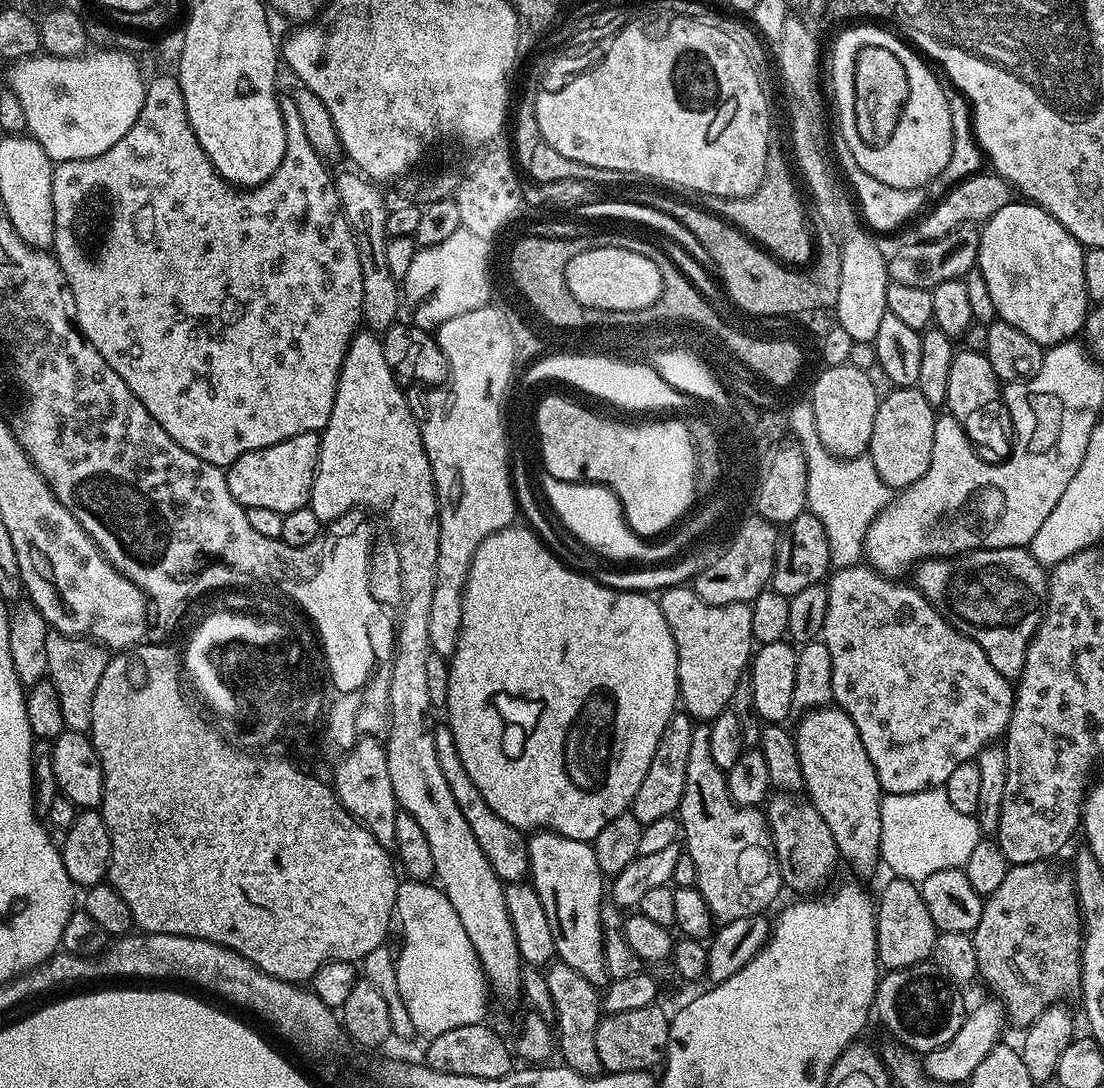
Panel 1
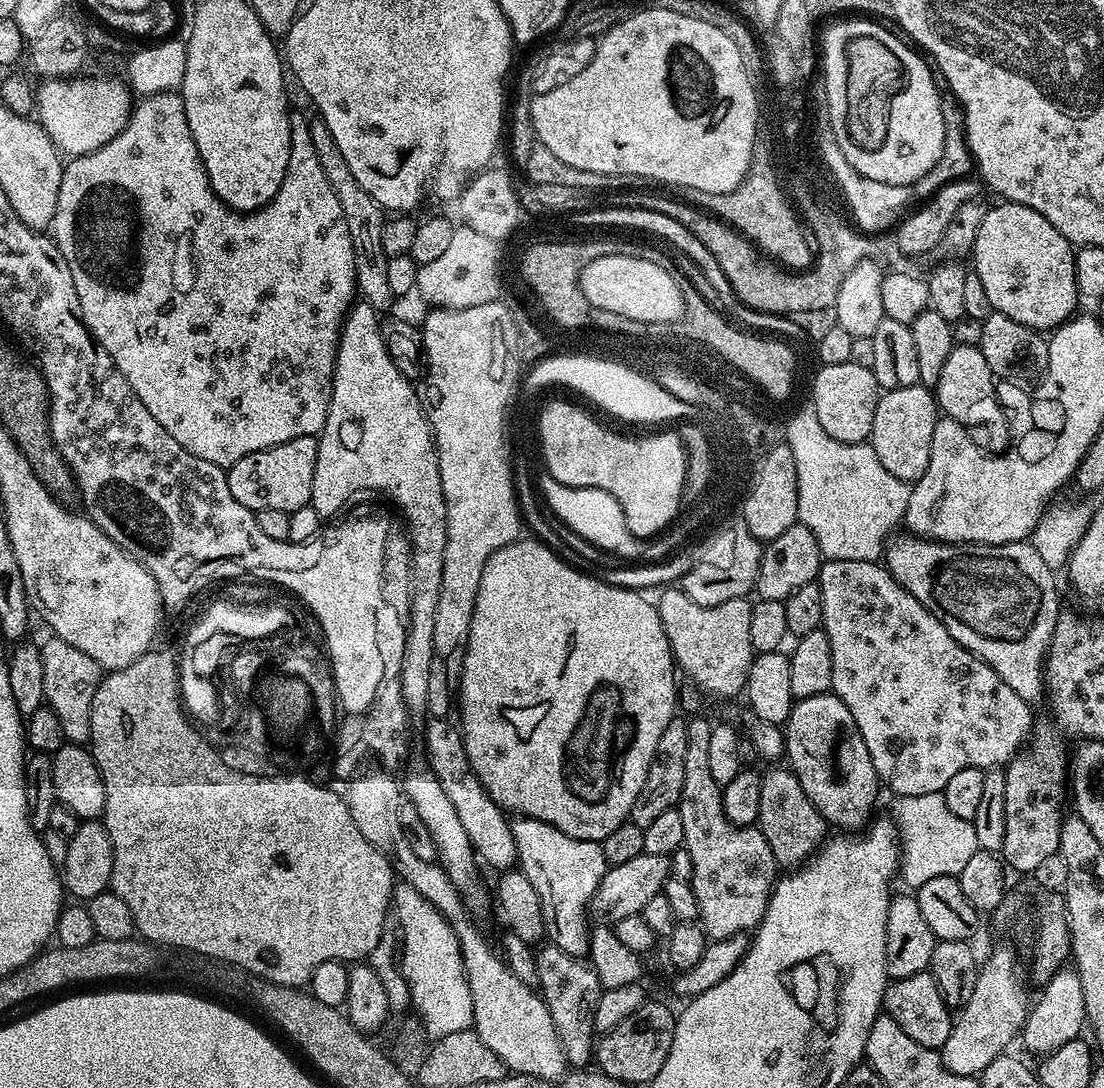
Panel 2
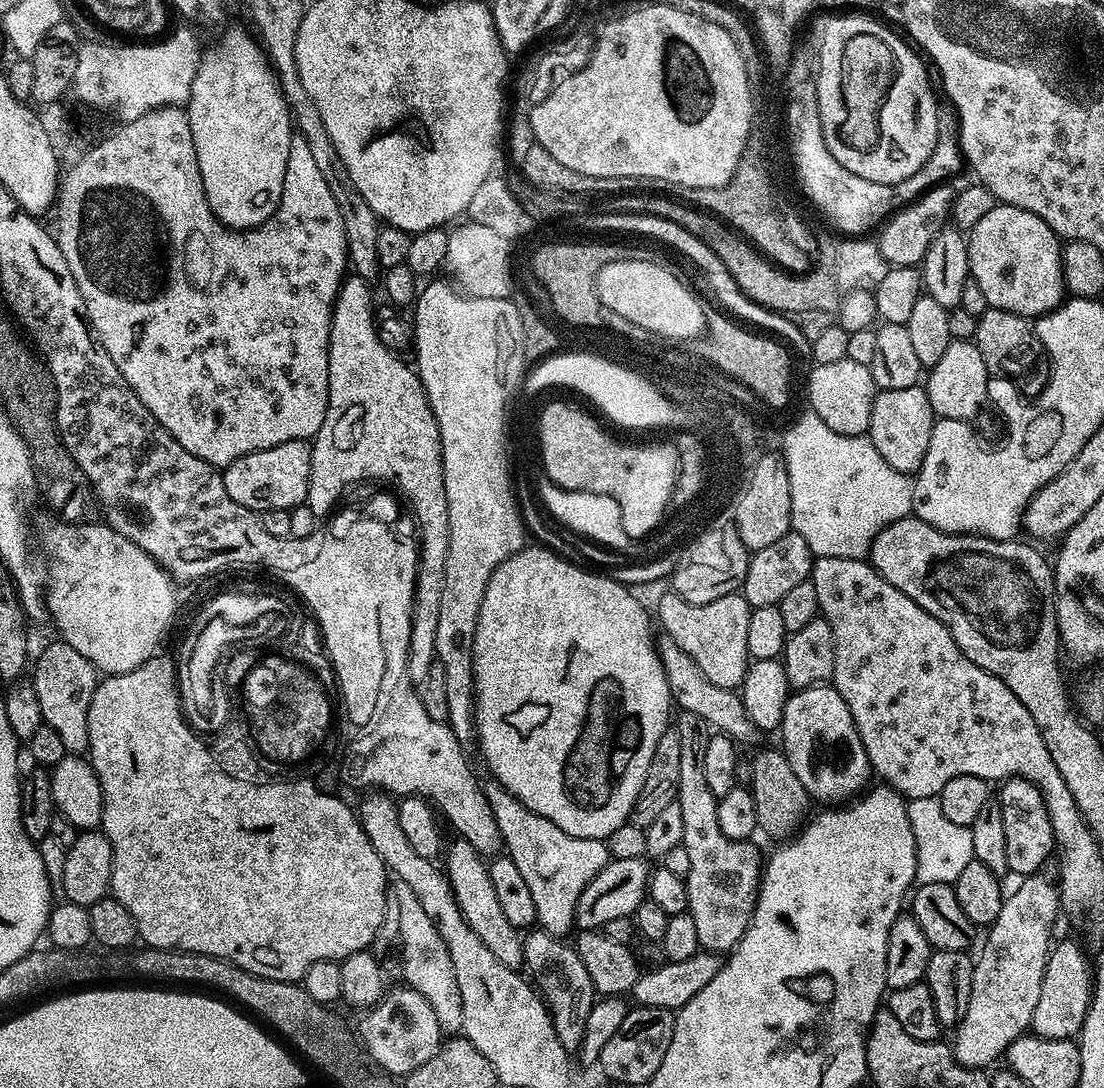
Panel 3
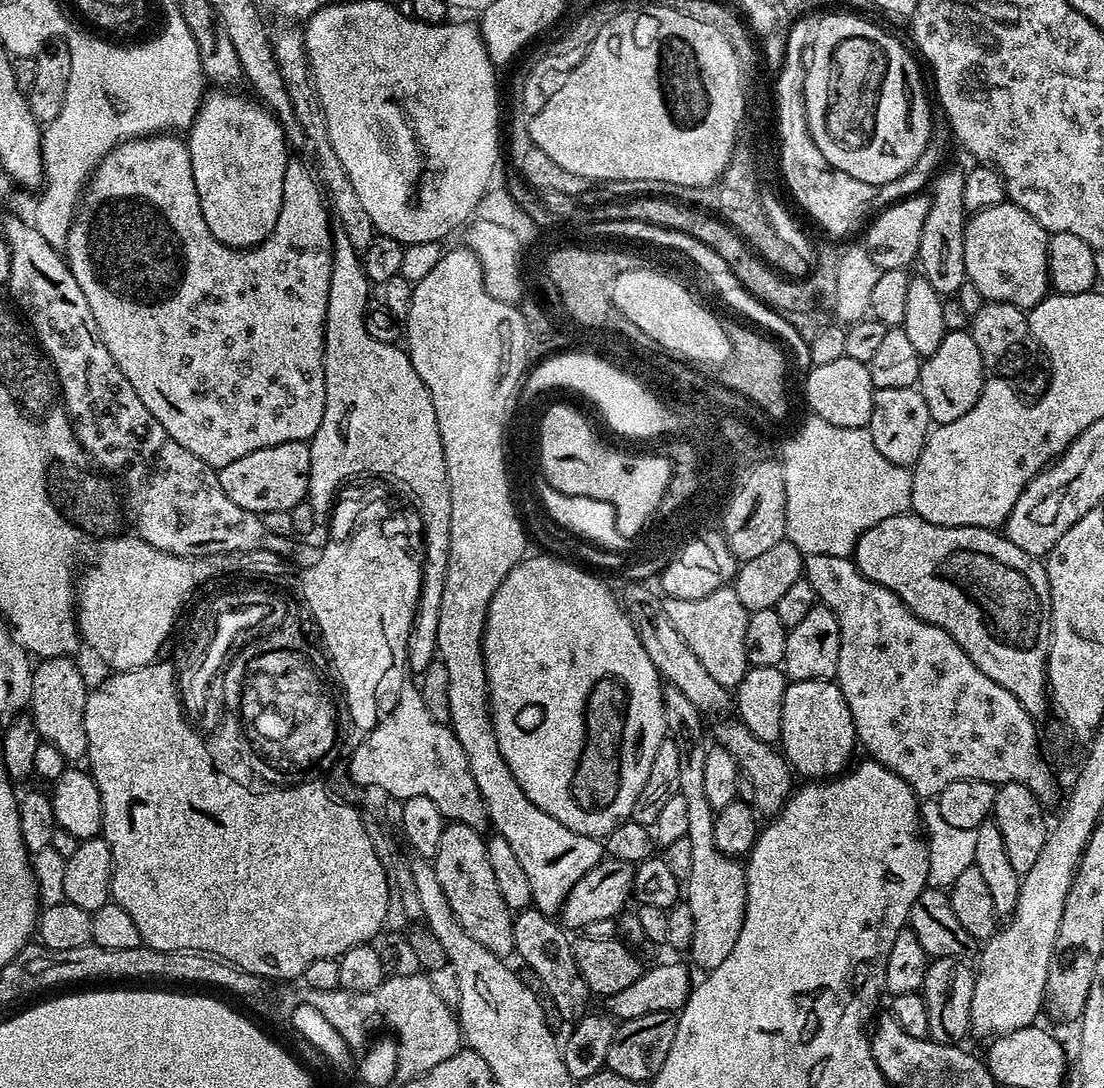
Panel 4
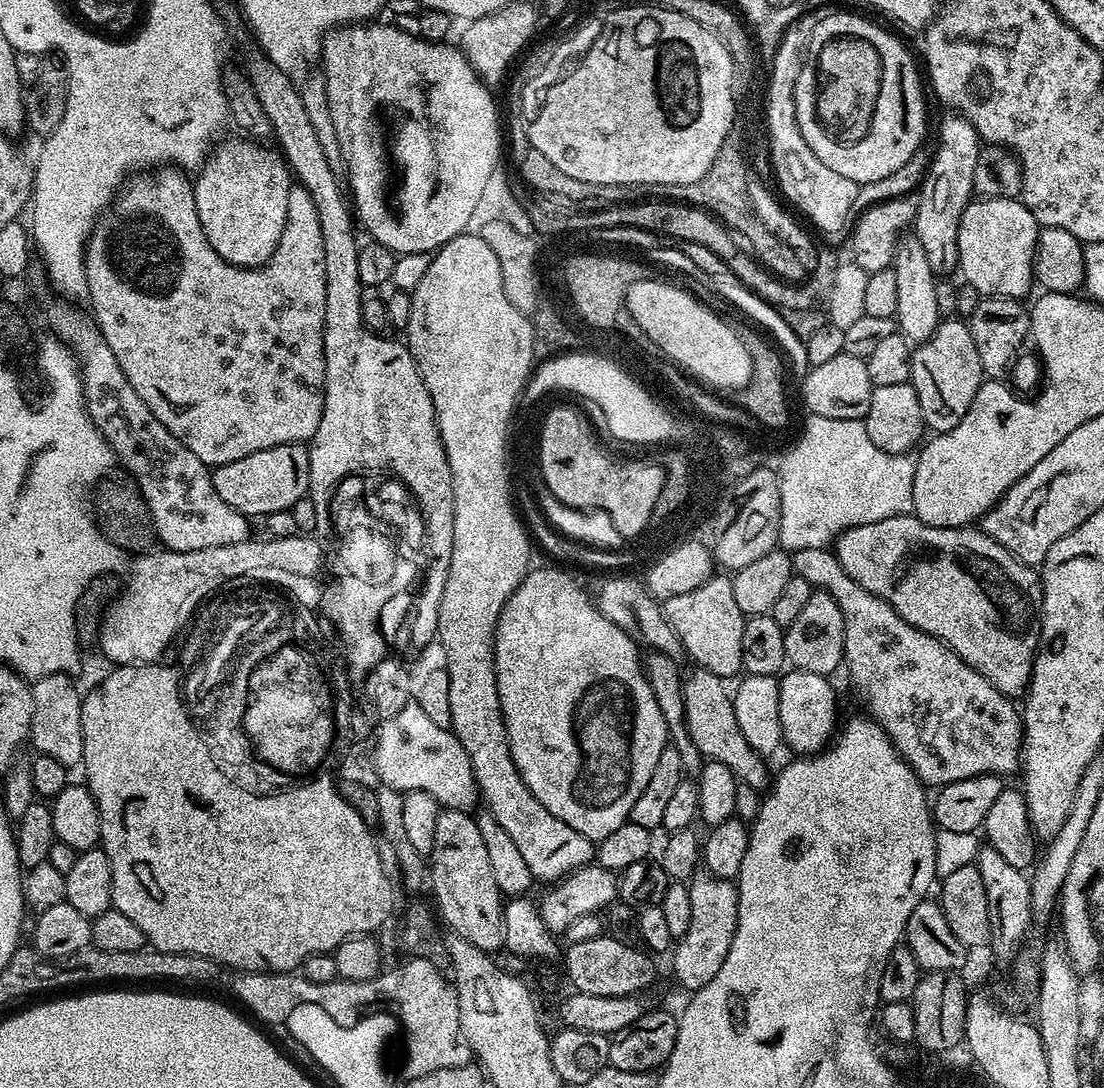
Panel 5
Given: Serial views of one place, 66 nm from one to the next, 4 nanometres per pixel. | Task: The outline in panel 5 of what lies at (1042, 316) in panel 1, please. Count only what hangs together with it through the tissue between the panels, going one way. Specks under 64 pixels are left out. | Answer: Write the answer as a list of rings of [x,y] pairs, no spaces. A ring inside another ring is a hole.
[[[974,198],[966,206],[962,222],[958,222],[958,272],[964,275],[963,283],[974,286],[984,298],[1005,296],[1023,301],[1024,295],[1034,288],[1032,263],[1040,230],[1034,214],[1019,198]]]

